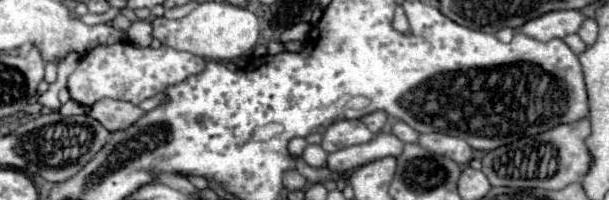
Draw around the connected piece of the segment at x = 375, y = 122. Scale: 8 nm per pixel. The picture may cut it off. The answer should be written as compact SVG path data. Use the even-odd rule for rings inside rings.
M375 111L375 113L369 113L365 117L361 117L361 121L373 131L373 133L379 133L387 121L387 113L385 111Z

